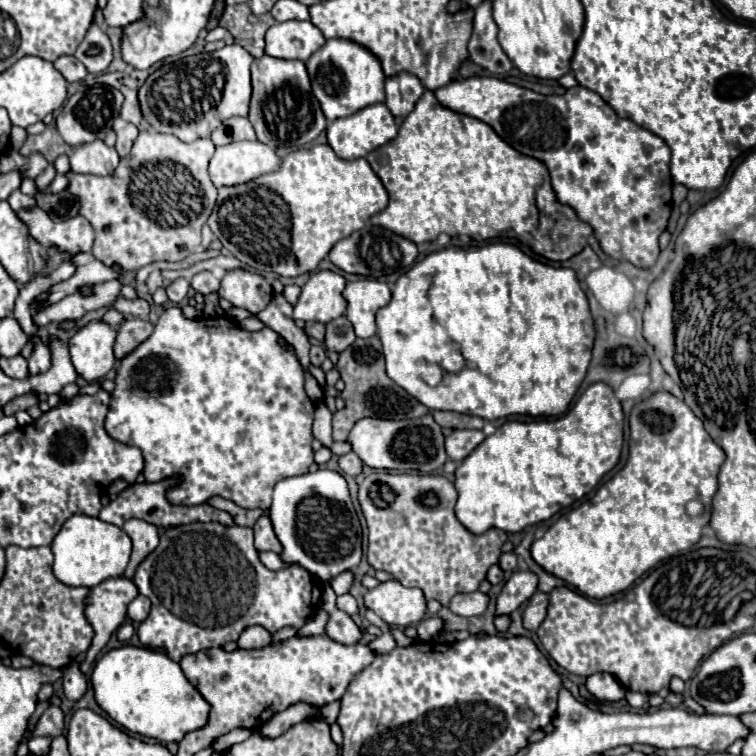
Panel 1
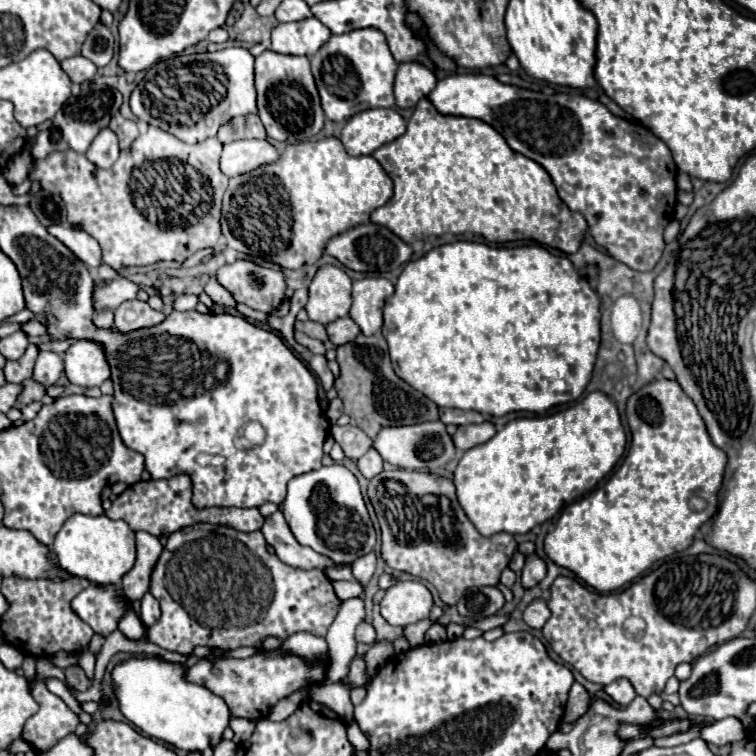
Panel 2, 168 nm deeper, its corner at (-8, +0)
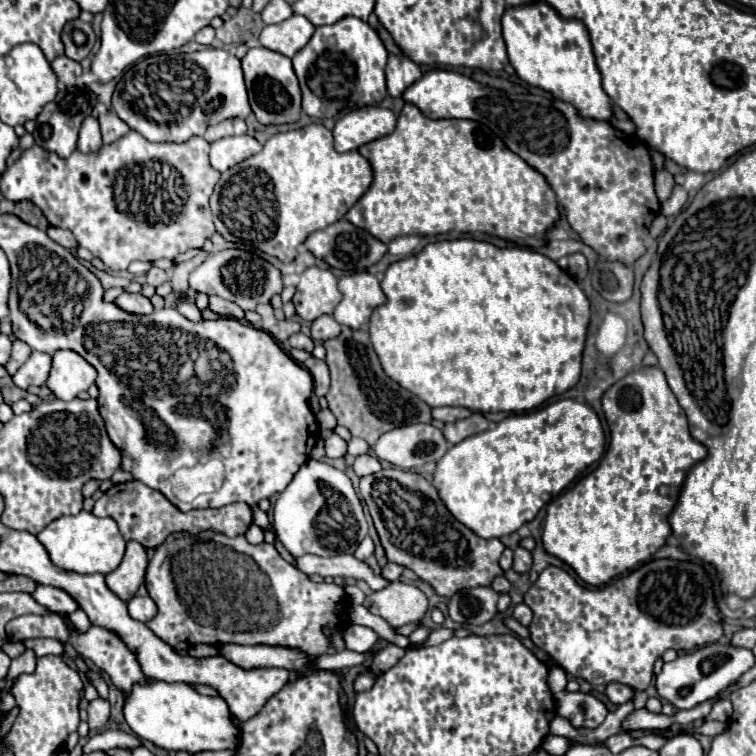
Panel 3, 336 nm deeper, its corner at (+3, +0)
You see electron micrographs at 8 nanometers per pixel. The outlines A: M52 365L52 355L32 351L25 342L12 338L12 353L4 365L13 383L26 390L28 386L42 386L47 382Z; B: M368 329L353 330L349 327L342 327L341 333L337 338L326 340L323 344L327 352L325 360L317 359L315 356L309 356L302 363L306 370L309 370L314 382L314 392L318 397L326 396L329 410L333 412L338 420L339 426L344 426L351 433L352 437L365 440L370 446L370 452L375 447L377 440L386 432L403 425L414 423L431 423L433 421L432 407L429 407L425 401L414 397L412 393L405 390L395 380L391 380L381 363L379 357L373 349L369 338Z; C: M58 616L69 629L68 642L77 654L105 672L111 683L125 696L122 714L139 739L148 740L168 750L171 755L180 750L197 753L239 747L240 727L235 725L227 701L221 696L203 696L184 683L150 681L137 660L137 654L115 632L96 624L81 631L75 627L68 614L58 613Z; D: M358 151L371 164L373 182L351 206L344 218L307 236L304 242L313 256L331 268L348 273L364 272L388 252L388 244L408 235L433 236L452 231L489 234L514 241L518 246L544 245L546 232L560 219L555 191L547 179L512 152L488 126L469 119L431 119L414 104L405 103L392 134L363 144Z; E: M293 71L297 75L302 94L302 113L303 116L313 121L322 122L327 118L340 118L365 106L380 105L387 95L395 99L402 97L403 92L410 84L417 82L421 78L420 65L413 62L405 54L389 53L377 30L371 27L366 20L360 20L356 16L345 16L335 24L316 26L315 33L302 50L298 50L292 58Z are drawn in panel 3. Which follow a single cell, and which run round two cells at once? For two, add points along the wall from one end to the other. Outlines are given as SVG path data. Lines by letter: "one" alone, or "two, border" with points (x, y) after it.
A: two, border (32, 351), (22, 364), (11, 376)
B: two, border (325, 360), (324, 362), (329, 371), (329, 389), (326, 395)
C: two, border (150, 682), (145, 684), (137, 683), (125, 697)
D: two, border (344, 218), (380, 239), (386, 245)
E: two, border (390, 53), (384, 66), (385, 87), (388, 94)

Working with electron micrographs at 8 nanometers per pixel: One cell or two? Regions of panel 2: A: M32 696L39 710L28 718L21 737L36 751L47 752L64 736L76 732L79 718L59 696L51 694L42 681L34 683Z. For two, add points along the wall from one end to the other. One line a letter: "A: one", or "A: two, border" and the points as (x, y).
A: one

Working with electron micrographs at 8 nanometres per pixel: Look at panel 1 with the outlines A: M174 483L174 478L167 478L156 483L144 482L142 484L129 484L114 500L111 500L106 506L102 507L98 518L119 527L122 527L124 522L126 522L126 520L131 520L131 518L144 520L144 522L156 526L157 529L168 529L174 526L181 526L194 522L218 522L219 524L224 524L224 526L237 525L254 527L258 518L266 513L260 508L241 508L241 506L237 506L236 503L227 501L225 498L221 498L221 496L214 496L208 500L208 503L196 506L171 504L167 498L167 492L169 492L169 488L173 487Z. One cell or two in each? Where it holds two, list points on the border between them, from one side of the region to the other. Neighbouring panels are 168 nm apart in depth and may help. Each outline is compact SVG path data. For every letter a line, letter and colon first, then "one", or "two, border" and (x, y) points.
A: two, border (208, 503), (227, 511), (236, 524)

